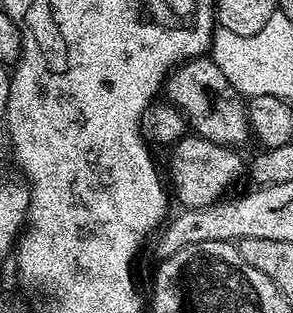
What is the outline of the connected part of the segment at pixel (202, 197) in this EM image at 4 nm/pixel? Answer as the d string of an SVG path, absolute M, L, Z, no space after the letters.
M187 134L176 144L172 145L169 156L169 176L173 179L173 188L177 191L177 196L182 200L185 208L212 208L222 199L221 196L237 179L241 176L241 156L240 151L232 147L216 144L207 138L196 134Z

